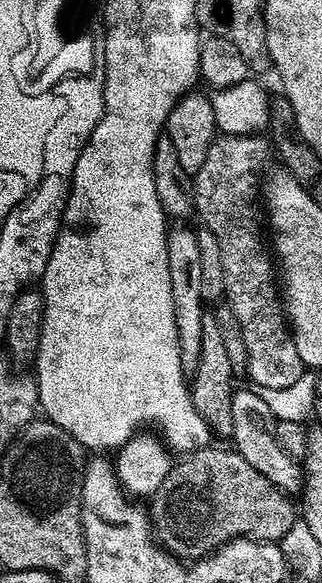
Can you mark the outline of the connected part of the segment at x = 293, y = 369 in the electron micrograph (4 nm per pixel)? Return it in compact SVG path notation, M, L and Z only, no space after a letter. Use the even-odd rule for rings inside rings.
M259 134L254 135L220 135L212 140L210 149L206 153L206 161L202 161L202 169L194 177L192 198L194 211L200 215L200 223L214 237L218 237L218 249L222 252L222 277L226 277L224 299L230 309L234 311L241 326L242 337L246 343L246 357L248 358L247 378L252 378L255 386L266 386L269 389L290 388L298 377L306 370L302 357L298 357L298 349L294 349L292 333L284 317L281 296L278 294L278 275L274 270L273 260L270 258L266 239L260 236L262 215L256 212L258 207L258 183L256 174L264 167L268 155L270 159L270 143L267 138Z

